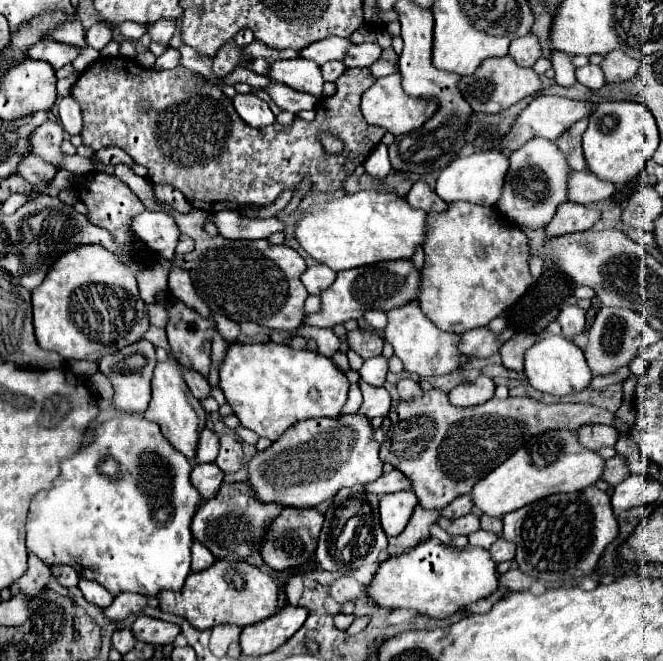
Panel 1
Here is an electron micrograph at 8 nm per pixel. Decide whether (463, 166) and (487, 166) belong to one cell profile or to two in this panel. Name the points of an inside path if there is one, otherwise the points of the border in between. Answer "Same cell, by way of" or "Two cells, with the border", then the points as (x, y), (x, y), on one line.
Same cell, by way of (475, 164)

